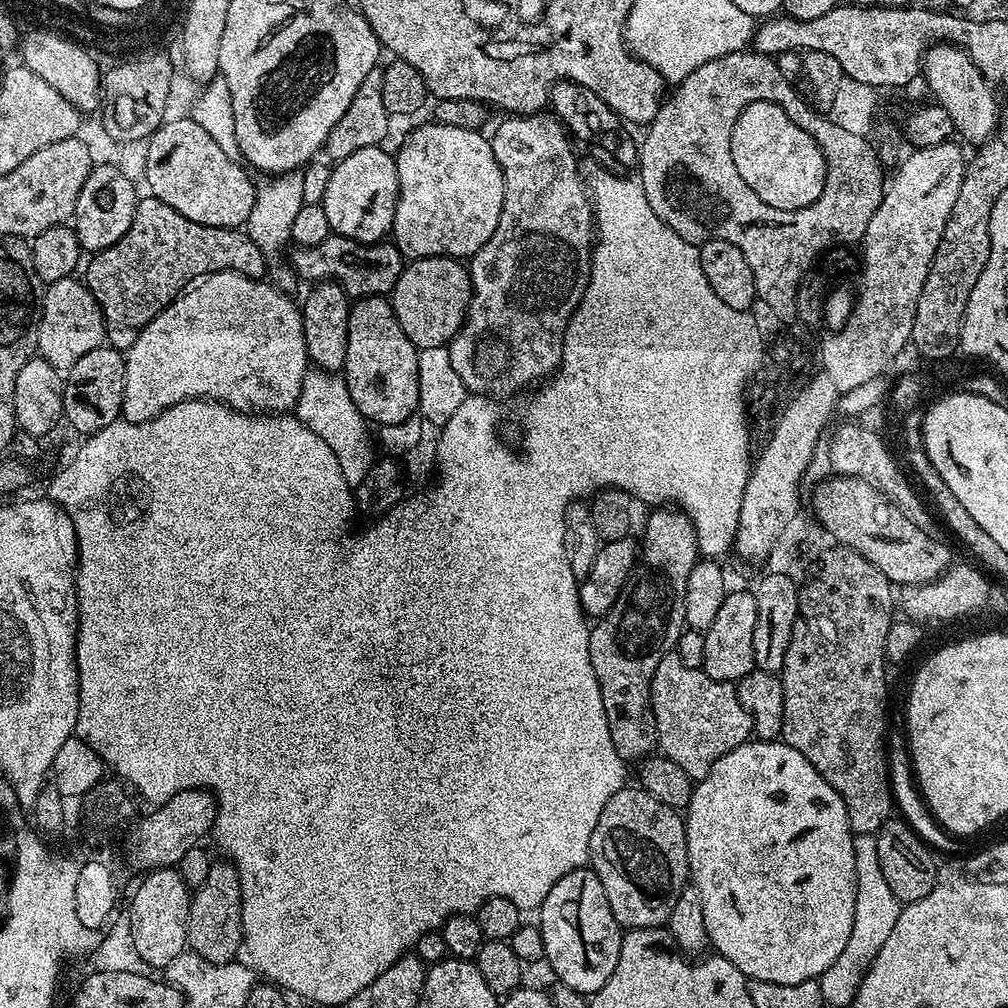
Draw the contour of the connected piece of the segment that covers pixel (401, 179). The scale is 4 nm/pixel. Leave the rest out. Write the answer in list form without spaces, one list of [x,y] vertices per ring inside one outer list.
[[[431,123],[421,128],[413,127],[395,154],[400,197],[390,236],[396,247],[408,258],[471,258],[479,248],[486,246],[494,230],[498,230],[498,218],[504,209],[504,171],[494,158],[489,137],[483,136],[480,130]]]

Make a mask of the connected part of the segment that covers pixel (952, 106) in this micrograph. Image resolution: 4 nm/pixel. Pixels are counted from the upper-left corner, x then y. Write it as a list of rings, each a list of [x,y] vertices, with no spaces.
[[[947,42],[933,43],[924,54],[922,80],[928,83],[929,90],[936,95],[935,103],[946,110],[959,135],[964,135],[972,146],[983,144],[996,131],[998,111],[992,94],[993,85],[984,79],[978,66],[963,48]]]

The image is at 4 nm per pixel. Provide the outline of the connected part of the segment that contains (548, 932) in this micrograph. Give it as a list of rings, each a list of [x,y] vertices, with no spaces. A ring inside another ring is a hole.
[[[591,867],[575,868],[546,894],[538,909],[538,927],[544,943],[544,959],[553,967],[556,980],[576,992],[591,994],[602,990],[618,966],[622,929],[610,910],[606,890]]]

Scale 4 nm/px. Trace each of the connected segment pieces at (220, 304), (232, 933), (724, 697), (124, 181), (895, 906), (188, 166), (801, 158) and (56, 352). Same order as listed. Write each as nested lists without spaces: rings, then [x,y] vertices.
[[[214,272],[177,296],[145,328],[139,329],[124,362],[123,419],[135,424],[146,422],[183,400],[232,398],[228,396],[251,388],[253,409],[268,414],[284,414],[295,409],[302,378],[310,366],[304,341],[304,317],[291,295],[264,283],[263,279],[252,280],[237,272]]]
[[[214,862],[206,882],[192,892],[192,905],[188,915],[188,948],[197,952],[206,962],[230,964],[241,955],[244,943],[242,906],[240,905],[240,879],[231,863]]]
[[[674,650],[661,655],[652,679],[652,720],[656,723],[659,751],[678,766],[693,782],[705,780],[712,764],[730,750],[749,743],[752,719],[742,706],[731,683],[715,680],[703,668],[685,666]]]
[[[112,163],[97,164],[93,167],[78,194],[78,202],[74,205],[76,237],[85,253],[95,254],[114,246],[114,242],[118,242],[118,238],[122,238],[122,234],[130,230],[138,199],[136,190],[137,185]]]
[[[860,834],[854,839],[854,858],[856,859],[856,901],[854,902],[854,926],[850,930],[850,938],[842,954],[818,978],[821,999],[828,996],[856,996],[858,986],[865,972],[874,962],[878,950],[882,950],[882,942],[890,938],[890,930],[898,922],[898,914],[902,907],[900,900],[890,890],[882,874],[882,862],[878,862],[878,846],[875,835]]]
[[[168,118],[150,138],[146,184],[152,187],[149,188],[151,195],[166,202],[166,206],[178,210],[178,214],[190,218],[190,222],[198,222],[211,228],[240,228],[247,225],[250,214],[258,207],[258,191],[252,185],[251,178],[244,173],[245,165],[235,164],[232,159],[230,153],[222,150],[222,146],[218,146],[218,142],[214,142],[214,138],[210,138],[206,130],[202,130],[195,118]]]
[[[756,101],[740,114],[731,134],[731,158],[742,180],[754,194],[774,209],[793,212],[812,205],[821,196],[825,186],[825,160],[817,142],[801,123],[788,116],[789,111],[776,103]]]
[[[76,278],[59,280],[47,285],[42,302],[42,318],[36,346],[39,355],[50,362],[61,374],[67,373],[82,358],[82,354],[90,354],[90,350],[101,347],[105,343],[104,312],[100,308],[94,294],[87,283],[76,281]]]

